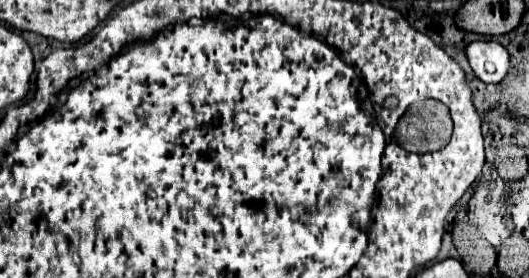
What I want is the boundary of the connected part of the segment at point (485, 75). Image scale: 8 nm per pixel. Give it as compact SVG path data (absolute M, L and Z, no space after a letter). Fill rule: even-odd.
M473 41L465 47L465 55L483 83L499 83L509 71L509 53L497 41Z

